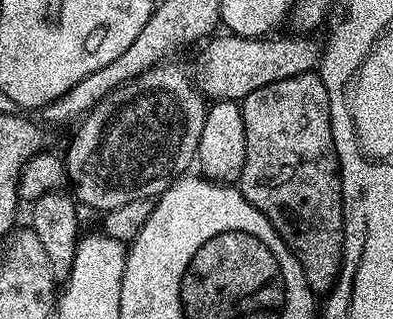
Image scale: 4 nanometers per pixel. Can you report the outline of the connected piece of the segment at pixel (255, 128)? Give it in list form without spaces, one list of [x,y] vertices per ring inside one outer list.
[[[319,73],[290,76],[290,80],[274,80],[258,92],[250,92],[242,100],[240,111],[246,124],[246,164],[242,168],[238,188],[270,220],[278,236],[292,249],[302,264],[308,286],[317,295],[327,295],[336,285],[344,262],[344,201],[340,183],[340,161],[330,132],[331,100]]]

